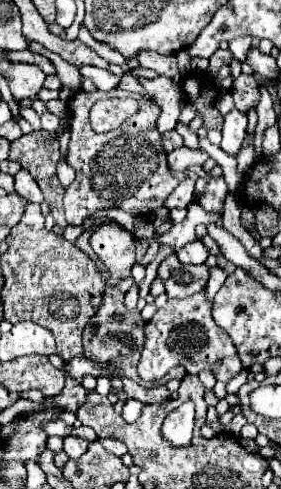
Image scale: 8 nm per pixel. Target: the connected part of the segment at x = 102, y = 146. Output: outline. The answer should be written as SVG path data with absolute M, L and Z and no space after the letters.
M78 91L70 99L72 139L68 145L66 161L76 171L76 179L72 185L66 187L64 195L64 213L70 225L82 225L100 209L122 209L134 217L150 217L156 209L162 207L164 199L180 183L168 169L162 137L156 129L160 107L148 103L142 95L124 91L124 97L126 95L138 101L138 113L126 119L118 129L102 135L92 131L88 119L94 97L90 97L90 93L86 91Z

